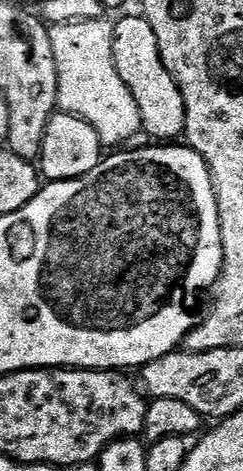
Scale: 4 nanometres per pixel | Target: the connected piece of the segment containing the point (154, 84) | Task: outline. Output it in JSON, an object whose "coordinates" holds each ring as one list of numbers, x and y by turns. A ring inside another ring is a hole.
{"coordinates":[[137,16,122,17,113,22,116,71,120,71,120,79,124,79,128,91,132,91,132,99,136,99,136,107,142,116,142,129,147,138,170,143,185,134,186,104,180,95,180,87,160,59,156,31,152,31,145,16]]}

